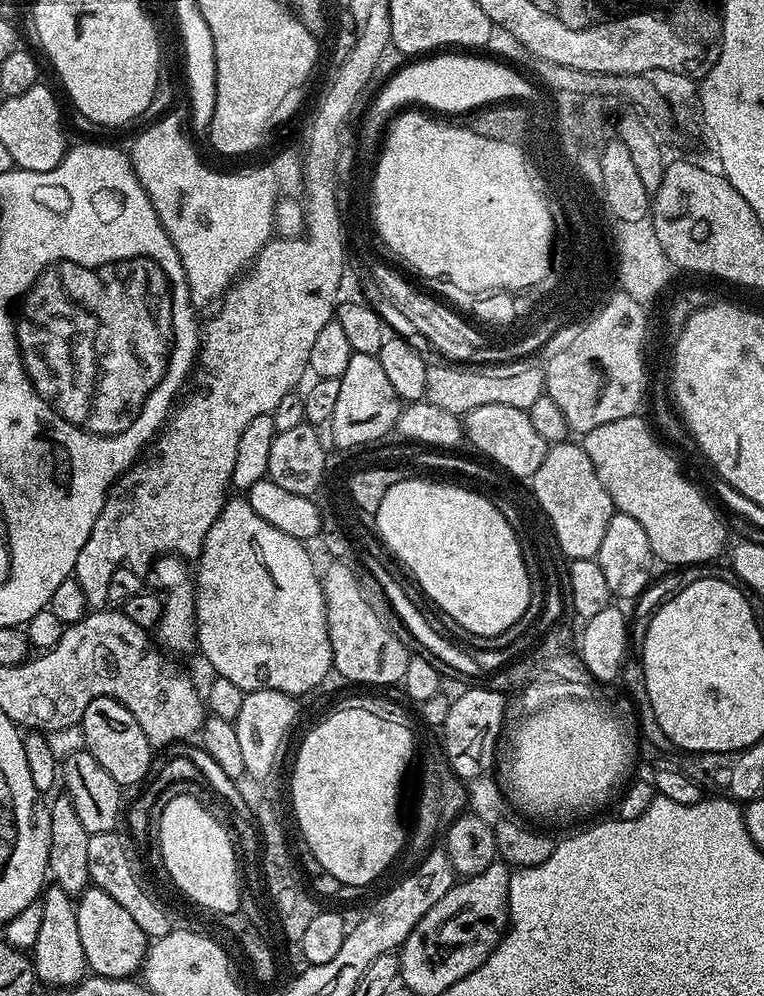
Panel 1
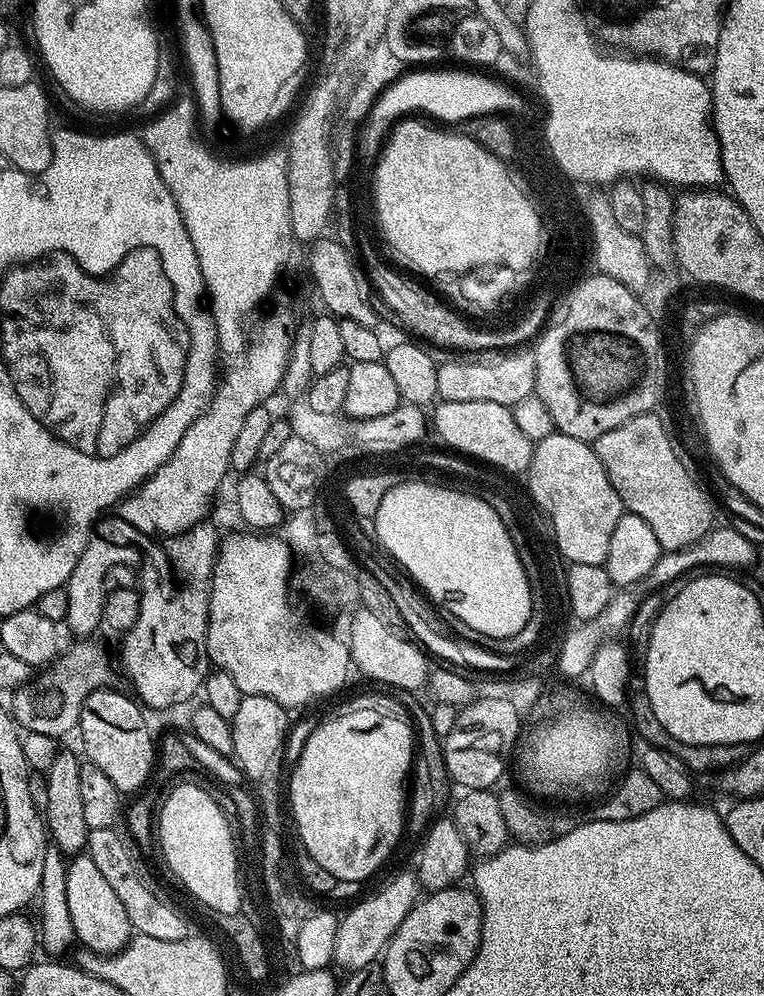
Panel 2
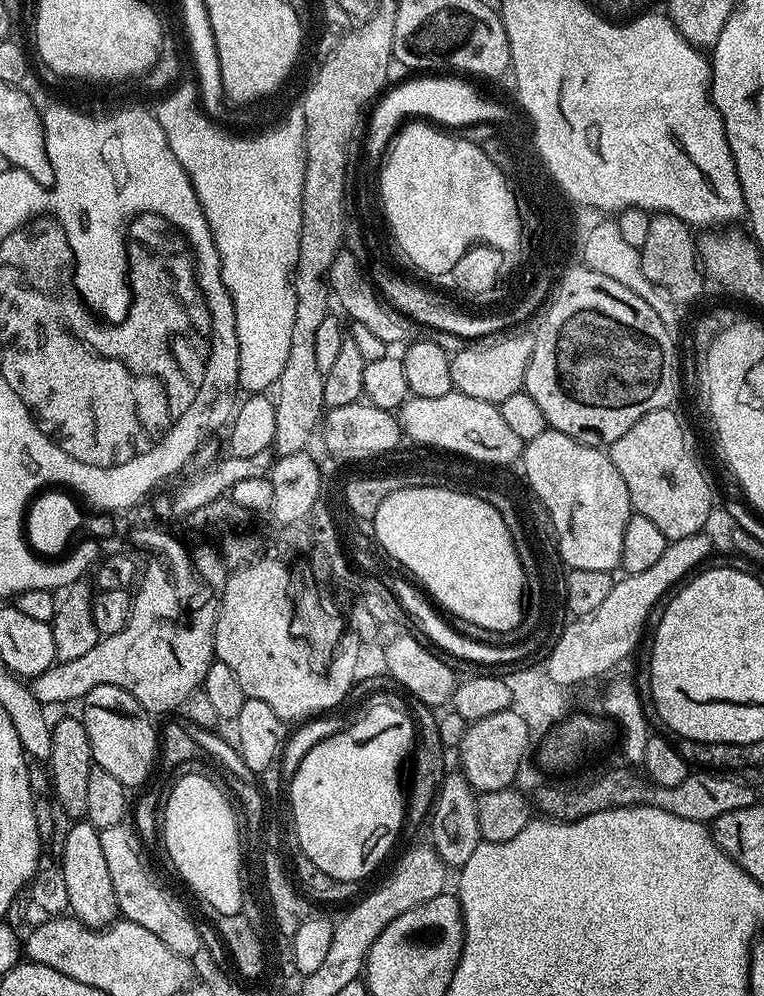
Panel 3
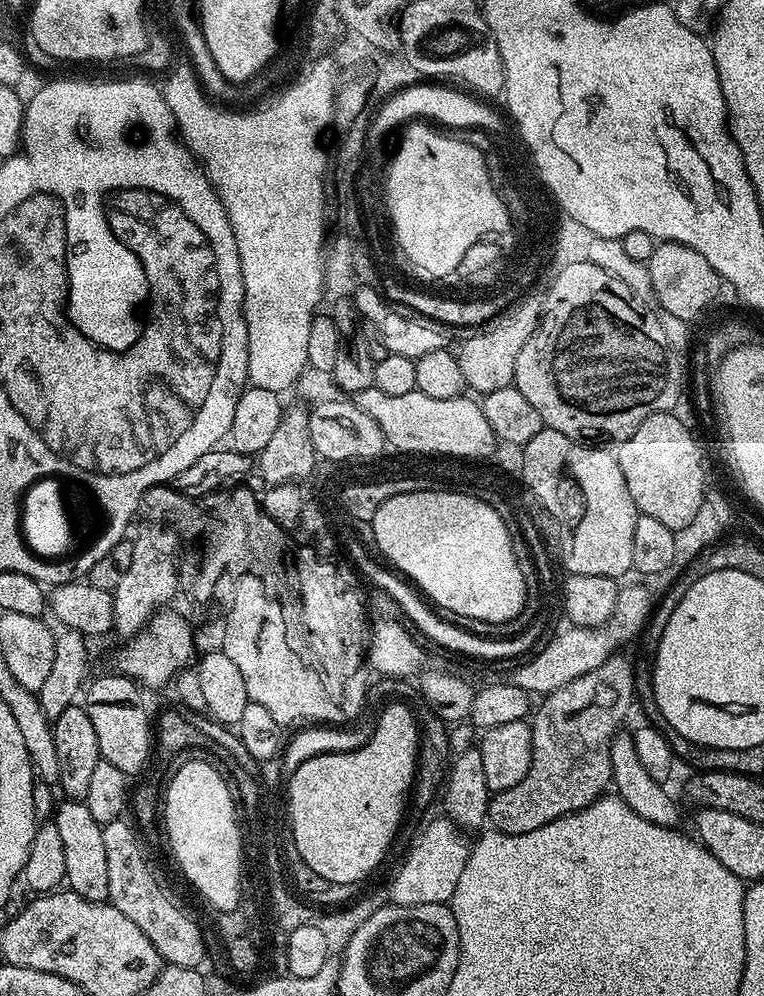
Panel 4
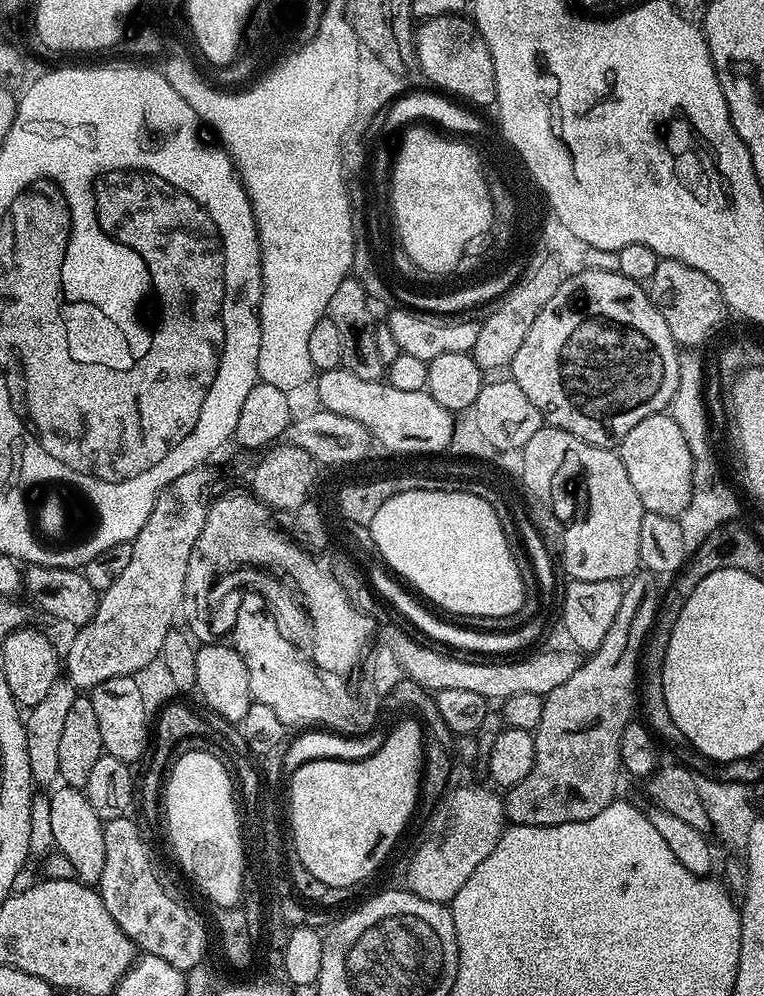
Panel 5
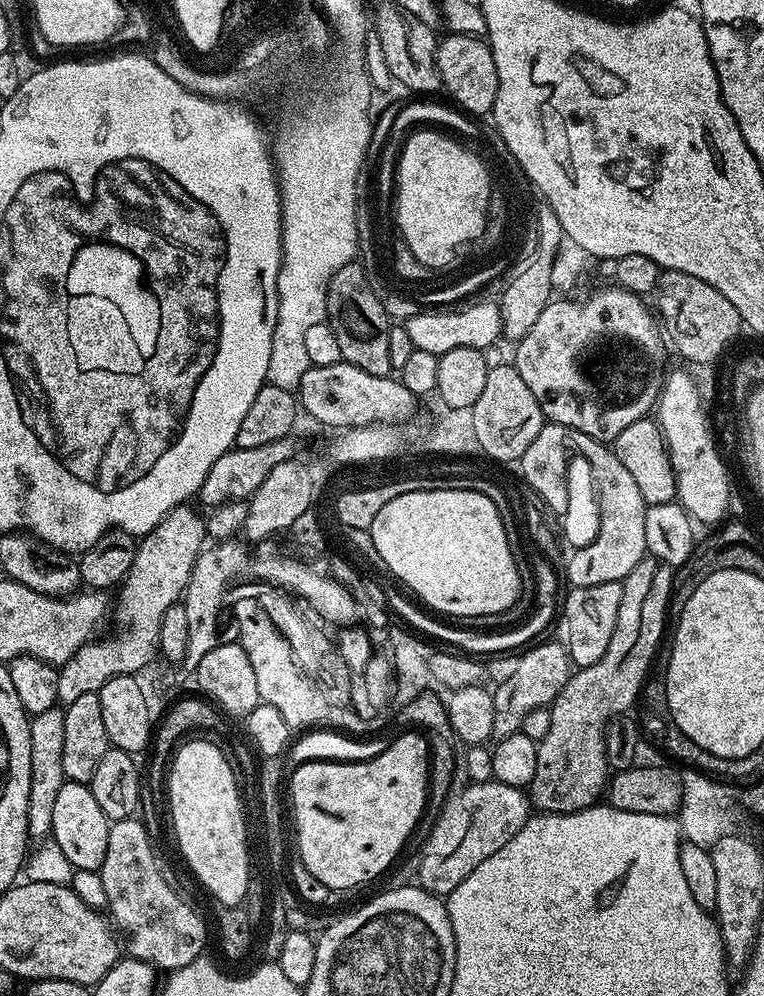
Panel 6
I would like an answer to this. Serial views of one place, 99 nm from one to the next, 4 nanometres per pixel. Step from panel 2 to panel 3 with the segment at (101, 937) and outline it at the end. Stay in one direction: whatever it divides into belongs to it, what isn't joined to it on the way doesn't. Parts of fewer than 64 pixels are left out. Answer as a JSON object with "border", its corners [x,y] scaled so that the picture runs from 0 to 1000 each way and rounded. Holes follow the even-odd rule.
{"border":[[[114,825],[96,826],[77,862],[76,870],[85,880],[93,919],[114,932],[140,932],[143,928],[151,928],[157,911],[149,902],[149,886],[144,886],[139,861],[134,861],[131,832]]]}

